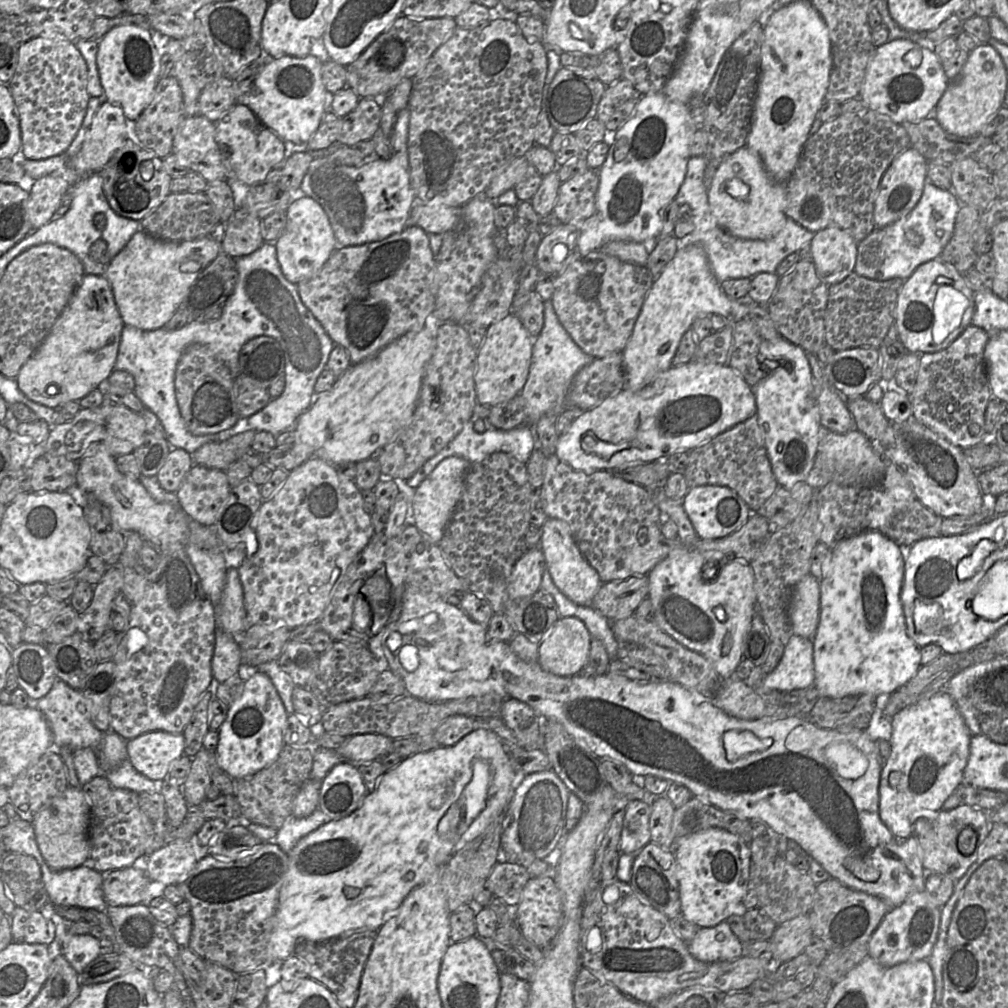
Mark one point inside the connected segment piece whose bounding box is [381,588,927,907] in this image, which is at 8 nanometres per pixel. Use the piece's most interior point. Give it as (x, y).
(819, 787)

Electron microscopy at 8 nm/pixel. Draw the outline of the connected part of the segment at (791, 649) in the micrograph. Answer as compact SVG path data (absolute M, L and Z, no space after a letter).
M792 634L776 668L763 679L763 684L781 692L813 686L815 680L813 642Z

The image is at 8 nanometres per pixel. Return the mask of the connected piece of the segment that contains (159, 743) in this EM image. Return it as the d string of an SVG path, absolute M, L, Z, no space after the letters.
M152 731L127 741L128 759L140 774L162 782L170 766L184 755L184 746L183 733Z

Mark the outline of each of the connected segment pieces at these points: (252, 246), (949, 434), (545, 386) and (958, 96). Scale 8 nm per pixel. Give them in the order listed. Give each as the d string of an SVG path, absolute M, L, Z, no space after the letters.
M239 205L226 223L222 252L236 259L253 253L263 243L262 220Z
M968 326L947 348L920 355L920 366L911 395L913 417L962 449L988 441L985 413L993 398L986 372L984 350L991 334Z
M552 301L544 302L544 324L539 336L533 339L533 350L527 380L521 390L528 424L534 425L545 414L560 414L569 407L566 394L576 373L594 358L584 353L561 325Z
M979 43L970 51L959 77L950 82L938 101L934 117L950 134L960 137L974 136L1004 105L1006 90L1007 71L1001 56L990 44Z

